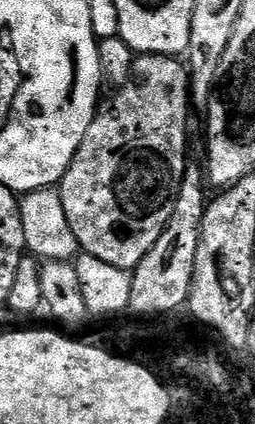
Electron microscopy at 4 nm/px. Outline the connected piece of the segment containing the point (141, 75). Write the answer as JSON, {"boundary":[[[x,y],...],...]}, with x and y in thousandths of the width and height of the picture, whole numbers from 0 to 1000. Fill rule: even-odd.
{"boundary":[[[561,125],[529,132],[510,184],[459,212],[451,229],[396,241],[329,316],[329,337],[298,356],[267,403],[239,422],[235,453],[267,535],[298,554],[322,597],[376,601],[439,630],[522,639],[612,583],[651,531],[690,498],[706,432],[729,410],[729,283],[753,259],[745,165],[698,134]]]}

